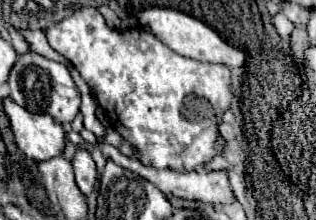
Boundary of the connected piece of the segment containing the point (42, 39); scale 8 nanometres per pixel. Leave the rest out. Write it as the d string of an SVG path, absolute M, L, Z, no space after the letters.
M26 29L26 31L22 31L22 35L24 35L26 41L30 43L32 51L36 51L38 55L42 55L42 57L46 57L46 59L50 59L50 61L60 61L60 63L64 63L68 69L72 69L72 65L68 63L68 59L62 57L62 55L58 55L58 53L48 45L44 31L30 31L30 29Z

